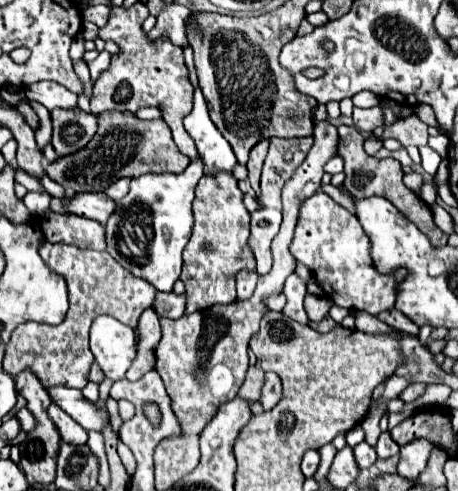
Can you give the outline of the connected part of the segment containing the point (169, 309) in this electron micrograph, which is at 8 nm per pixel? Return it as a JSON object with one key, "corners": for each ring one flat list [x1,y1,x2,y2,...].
{"corners":[[174,290,172,292,158,292,154,308,156,308,158,316,180,318,186,308,186,294,176,294]]}

